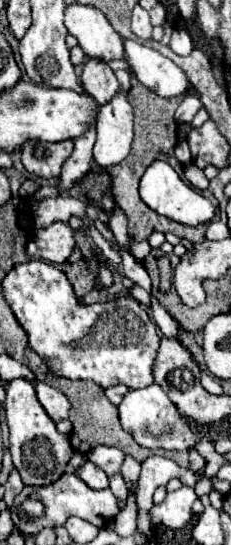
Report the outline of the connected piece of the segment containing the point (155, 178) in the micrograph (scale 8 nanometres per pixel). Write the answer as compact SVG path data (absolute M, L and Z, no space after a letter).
M153 161L147 167L147 171L145 171L143 179L141 179L139 193L141 193L141 199L153 211L157 211L159 215L163 215L167 219L173 219L173 221L177 221L181 225L187 225L187 227L197 227L199 223L209 223L215 217L213 205L201 193L193 191L187 183L183 183L181 177L165 161Z

